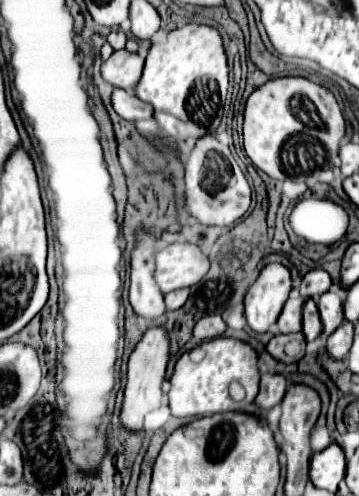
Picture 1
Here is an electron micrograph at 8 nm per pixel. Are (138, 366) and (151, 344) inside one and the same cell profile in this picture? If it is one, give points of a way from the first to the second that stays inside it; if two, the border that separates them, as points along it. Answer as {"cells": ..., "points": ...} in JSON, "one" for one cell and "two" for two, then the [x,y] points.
{"cells":"one","points":[[149,355]]}

